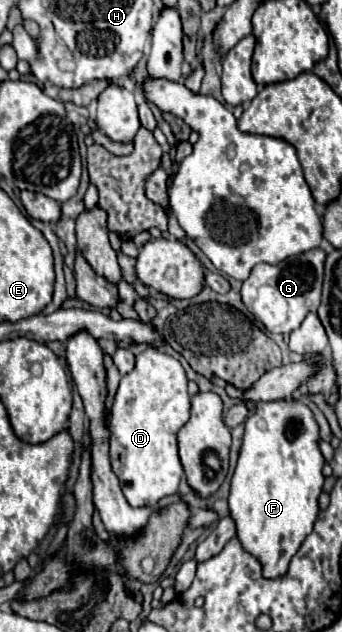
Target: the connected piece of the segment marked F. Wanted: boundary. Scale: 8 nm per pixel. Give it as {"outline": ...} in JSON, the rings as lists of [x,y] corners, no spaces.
{"outline":[[[298,397],[278,399],[256,405],[254,415],[246,419],[246,431],[242,439],[242,449],[238,457],[236,471],[232,475],[230,487],[230,517],[236,523],[236,535],[242,547],[258,557],[264,567],[264,577],[276,579],[282,577],[288,569],[290,559],[300,549],[302,541],[312,533],[316,515],[318,515],[318,497],[324,485],[324,467],[326,459],[320,451],[320,427],[314,419],[314,413]]]}

